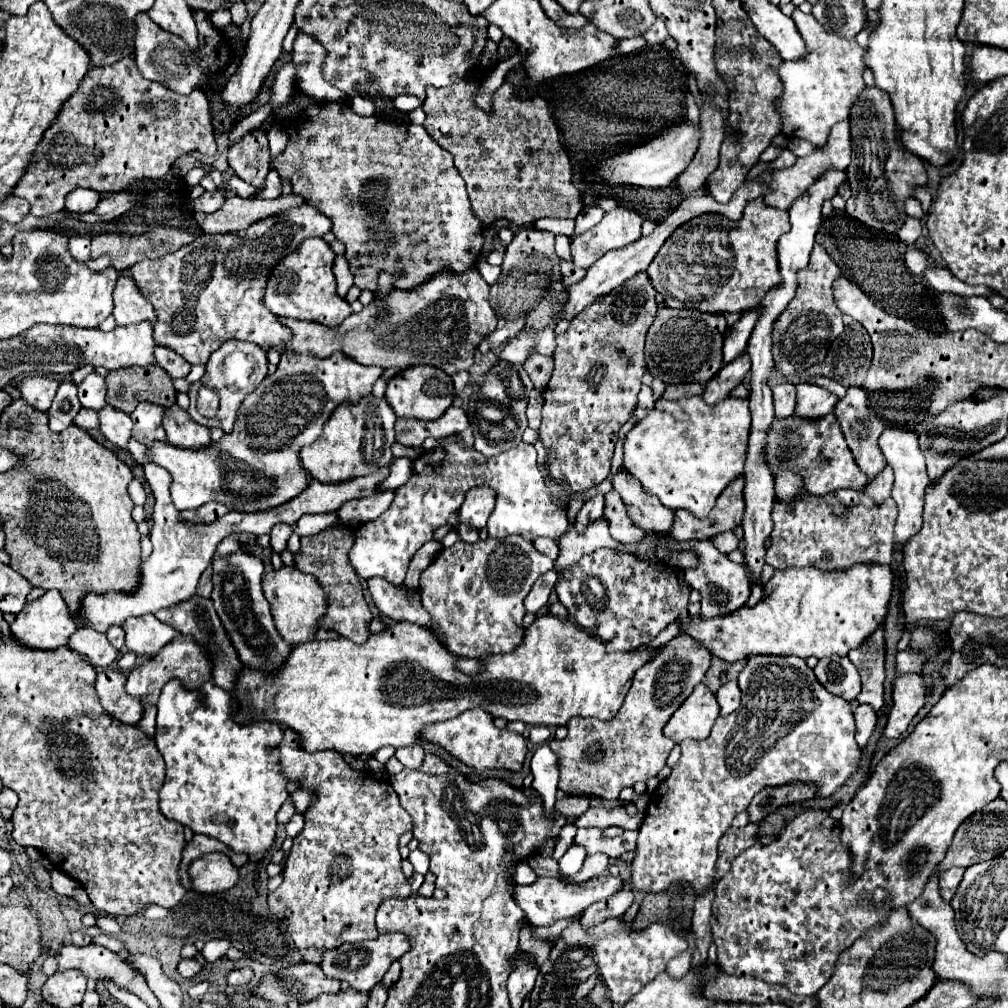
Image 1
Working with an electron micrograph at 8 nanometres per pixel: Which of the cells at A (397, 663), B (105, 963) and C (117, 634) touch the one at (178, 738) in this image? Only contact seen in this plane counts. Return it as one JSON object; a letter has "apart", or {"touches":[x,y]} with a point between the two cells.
{"A":{"touches":[253,721]},"B":"apart","C":"apart"}

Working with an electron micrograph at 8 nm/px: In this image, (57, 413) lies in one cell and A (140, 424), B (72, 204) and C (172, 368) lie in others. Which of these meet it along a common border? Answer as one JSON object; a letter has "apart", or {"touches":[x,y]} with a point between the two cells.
{"A":"apart","B":"apart","C":"apart"}

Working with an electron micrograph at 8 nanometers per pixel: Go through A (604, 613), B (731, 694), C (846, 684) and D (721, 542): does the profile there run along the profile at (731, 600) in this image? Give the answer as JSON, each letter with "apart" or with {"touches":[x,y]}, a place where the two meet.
{"A":{"touches":[685,580]},"B":"apart","C":"apart","D":{"touches":[716,547]}}

